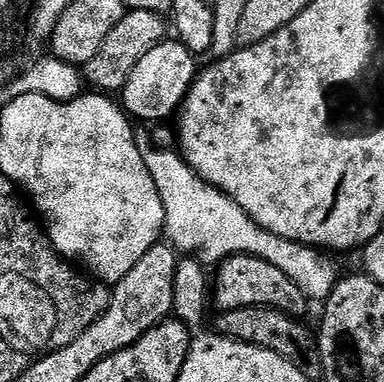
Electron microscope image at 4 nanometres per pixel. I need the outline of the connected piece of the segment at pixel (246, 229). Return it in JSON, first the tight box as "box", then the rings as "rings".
{"box":[140,141,338,301],"rings":[[[144,141],[140,143],[140,152],[146,165],[152,171],[154,185],[162,197],[164,231],[167,242],[175,247],[177,252],[195,253],[200,262],[205,265],[211,265],[211,263],[219,265],[224,260],[229,259],[231,255],[253,255],[262,261],[270,261],[270,265],[278,265],[278,269],[282,269],[282,273],[286,273],[286,277],[290,277],[290,281],[294,281],[294,285],[298,285],[298,289],[302,289],[305,299],[326,301],[330,298],[333,289],[336,288],[338,274],[336,275],[335,261],[327,259],[324,256],[327,254],[323,250],[307,247],[304,243],[283,239],[266,229],[262,229],[262,225],[258,225],[251,219],[229,195],[222,193],[214,185],[202,181],[202,177],[198,177],[198,173],[194,173],[194,169],[190,169],[190,165],[185,161],[183,155],[176,151],[157,151],[151,142]]]}

